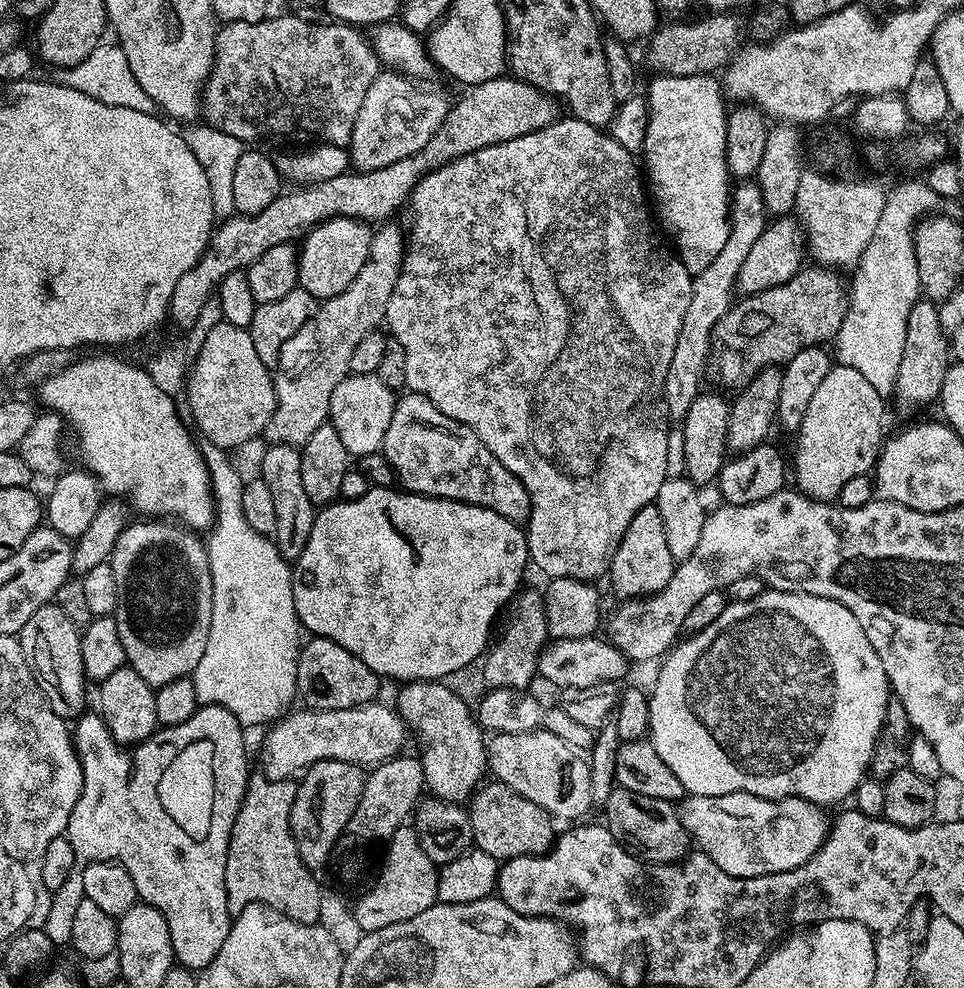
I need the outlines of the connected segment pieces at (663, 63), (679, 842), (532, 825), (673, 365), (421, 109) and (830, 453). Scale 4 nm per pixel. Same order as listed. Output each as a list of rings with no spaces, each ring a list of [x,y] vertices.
[[[708,14],[705,20],[693,24],[668,24],[657,27],[648,44],[648,64],[653,73],[661,76],[708,76],[727,68],[733,56],[740,51],[742,20],[736,14]]]
[[[616,786],[602,805],[602,811],[612,837],[649,865],[674,864],[683,861],[689,855],[690,837],[682,826],[675,803],[632,793],[628,789]]]
[[[499,782],[481,783],[472,793],[472,809],[466,814],[466,821],[472,827],[471,843],[490,854],[493,862],[513,860],[519,856],[543,856],[554,843],[553,817],[545,808],[530,802]]]
[[[744,182],[740,189],[730,196],[730,223],[726,228],[726,246],[722,246],[718,258],[710,262],[710,266],[699,269],[695,273],[690,294],[690,307],[686,310],[686,318],[682,320],[682,330],[678,330],[678,343],[674,345],[674,358],[670,358],[670,370],[666,370],[662,404],[668,407],[670,415],[676,422],[683,421],[684,415],[696,401],[701,391],[700,379],[706,376],[708,353],[712,350],[712,332],[718,322],[728,313],[734,303],[732,291],[737,291],[738,270],[742,270],[742,262],[754,247],[754,242],[764,232],[765,224],[770,217],[764,209],[764,196],[760,192],[759,184]]]
[[[396,70],[381,71],[370,82],[366,98],[362,98],[362,110],[352,127],[350,164],[356,172],[373,172],[410,158],[438,134],[442,122],[446,122],[450,99],[444,92],[432,92],[431,83],[417,82]]]
[[[833,366],[830,374],[826,374],[826,378],[822,378],[822,383],[818,385],[818,390],[814,390],[814,399],[810,401],[810,407],[806,410],[806,418],[802,418],[802,426],[796,440],[796,484],[795,487],[804,495],[810,497],[811,500],[823,500],[832,502],[839,497],[842,486],[846,482],[850,482],[850,478],[858,478],[859,476],[867,476],[876,467],[876,461],[880,459],[880,449],[882,441],[885,439],[884,432],[884,404],[885,397],[878,394],[878,390],[874,390],[874,386],[870,386],[870,382],[866,382],[866,378],[862,378],[862,374],[858,374],[858,370],[850,370],[849,368],[841,368]]]

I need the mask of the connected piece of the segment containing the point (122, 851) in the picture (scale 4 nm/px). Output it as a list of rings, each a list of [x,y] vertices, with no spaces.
[[[195,713],[195,715],[190,718],[186,718],[186,722],[182,722],[181,724],[169,724],[161,727],[159,730],[153,732],[152,735],[146,737],[145,740],[141,740],[139,744],[135,745],[133,751],[136,753],[132,756],[132,769],[130,769],[129,772],[120,773],[121,745],[117,744],[116,739],[110,734],[110,730],[104,724],[103,716],[99,714],[93,714],[93,716],[88,715],[89,714],[81,715],[74,724],[74,743],[76,745],[76,753],[80,756],[82,770],[84,771],[84,789],[80,797],[76,799],[76,805],[68,819],[68,830],[66,835],[70,842],[70,846],[74,850],[74,854],[79,857],[90,858],[91,860],[115,860],[124,864],[126,870],[130,874],[130,878],[134,878],[137,897],[145,904],[153,904],[153,906],[166,918],[168,929],[170,930],[170,938],[172,939],[172,950],[175,963],[179,965],[179,967],[189,970],[203,970],[207,968],[211,960],[216,957],[218,950],[222,950],[222,946],[228,937],[228,931],[232,928],[233,917],[230,915],[228,906],[228,893],[224,890],[223,859],[180,860],[179,854],[176,853],[180,848],[180,843],[184,840],[184,832],[188,835],[189,842],[196,844],[199,840],[210,839],[211,836],[215,834],[216,830],[218,830],[216,824],[208,822],[208,806],[201,807],[202,790],[200,789],[200,778],[198,778],[198,776],[202,776],[202,772],[200,772],[198,768],[204,766],[202,760],[208,760],[206,742],[202,742],[202,744],[198,742],[198,744],[196,744],[196,736],[198,736],[198,738],[202,736],[202,728],[200,728],[200,724],[202,724],[200,718],[202,718],[202,716]]]

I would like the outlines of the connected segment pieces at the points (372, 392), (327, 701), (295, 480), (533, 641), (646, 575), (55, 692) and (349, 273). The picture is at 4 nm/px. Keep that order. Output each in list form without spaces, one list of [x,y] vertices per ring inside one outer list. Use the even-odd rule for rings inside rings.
[[[349,374],[338,386],[330,398],[328,420],[338,430],[338,438],[342,438],[342,446],[346,446],[349,457],[368,456],[371,452],[380,452],[384,446],[386,429],[390,426],[390,418],[396,409],[397,397],[393,389],[373,375]]]
[[[312,636],[301,647],[296,663],[296,690],[299,699],[305,700],[309,709],[317,712],[358,708],[377,699],[376,691],[382,684],[381,677],[371,672],[350,650],[338,646],[324,636]]]
[[[273,443],[272,448],[264,452],[260,460],[259,479],[270,486],[270,494],[274,498],[274,518],[276,519],[276,531],[274,539],[276,549],[285,558],[295,558],[300,555],[310,538],[310,530],[316,521],[317,509],[306,498],[306,489],[302,486],[302,458],[300,448],[291,444]]]
[[[536,592],[519,593],[516,604],[516,617],[508,624],[504,637],[493,643],[487,649],[482,660],[482,671],[485,682],[489,689],[509,688],[513,690],[524,690],[527,685],[538,676],[538,661],[541,652],[549,643],[548,619],[544,609],[544,596]],[[520,600],[520,601],[519,601]],[[496,644],[496,645],[495,645]]]
[[[651,503],[630,518],[630,526],[626,526],[626,534],[622,534],[622,542],[618,542],[618,550],[614,550],[614,558],[608,563],[606,576],[612,579],[612,588],[621,601],[635,600],[661,592],[666,582],[670,582],[676,566],[677,561],[666,547],[662,514],[658,514],[655,503]]]
[[[53,602],[42,606],[42,610],[37,610],[34,618],[30,618],[26,626],[22,626],[18,637],[42,694],[46,694],[54,714],[58,714],[67,722],[75,721],[85,711],[86,677],[82,666],[81,635],[81,629],[77,628],[74,622],[70,622],[66,614],[62,614],[59,604]]]
[[[335,216],[333,220],[322,221],[319,228],[310,229],[298,248],[299,287],[320,302],[342,294],[346,286],[354,282],[358,270],[362,270],[364,259],[370,254],[372,234],[373,229],[366,226],[365,221],[352,220],[349,216]]]

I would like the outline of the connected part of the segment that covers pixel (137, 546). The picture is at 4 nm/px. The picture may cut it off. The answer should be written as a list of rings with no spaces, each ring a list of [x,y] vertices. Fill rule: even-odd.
[[[144,518],[141,524],[129,523],[124,533],[118,538],[118,542],[112,551],[110,561],[114,570],[114,582],[118,582],[118,602],[114,619],[118,626],[118,638],[122,638],[122,650],[127,667],[132,668],[142,682],[146,682],[152,689],[166,686],[175,680],[191,677],[195,672],[198,662],[202,662],[202,654],[206,651],[206,638],[210,638],[210,614],[212,613],[212,575],[210,574],[210,562],[208,561],[208,550],[203,539],[193,529],[184,527],[179,522],[173,522],[168,518]]]

